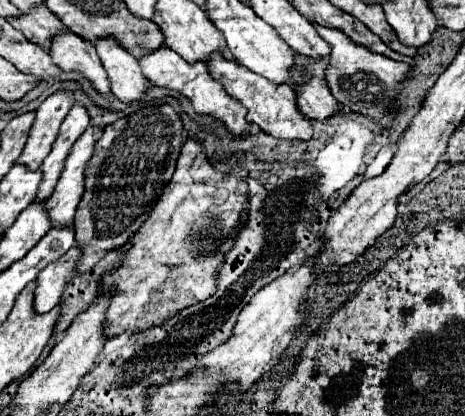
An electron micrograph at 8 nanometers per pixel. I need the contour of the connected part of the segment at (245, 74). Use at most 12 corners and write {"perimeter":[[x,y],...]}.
{"perimeter":[[220,52],[208,62],[248,122],[282,140],[310,140],[296,90]]}

